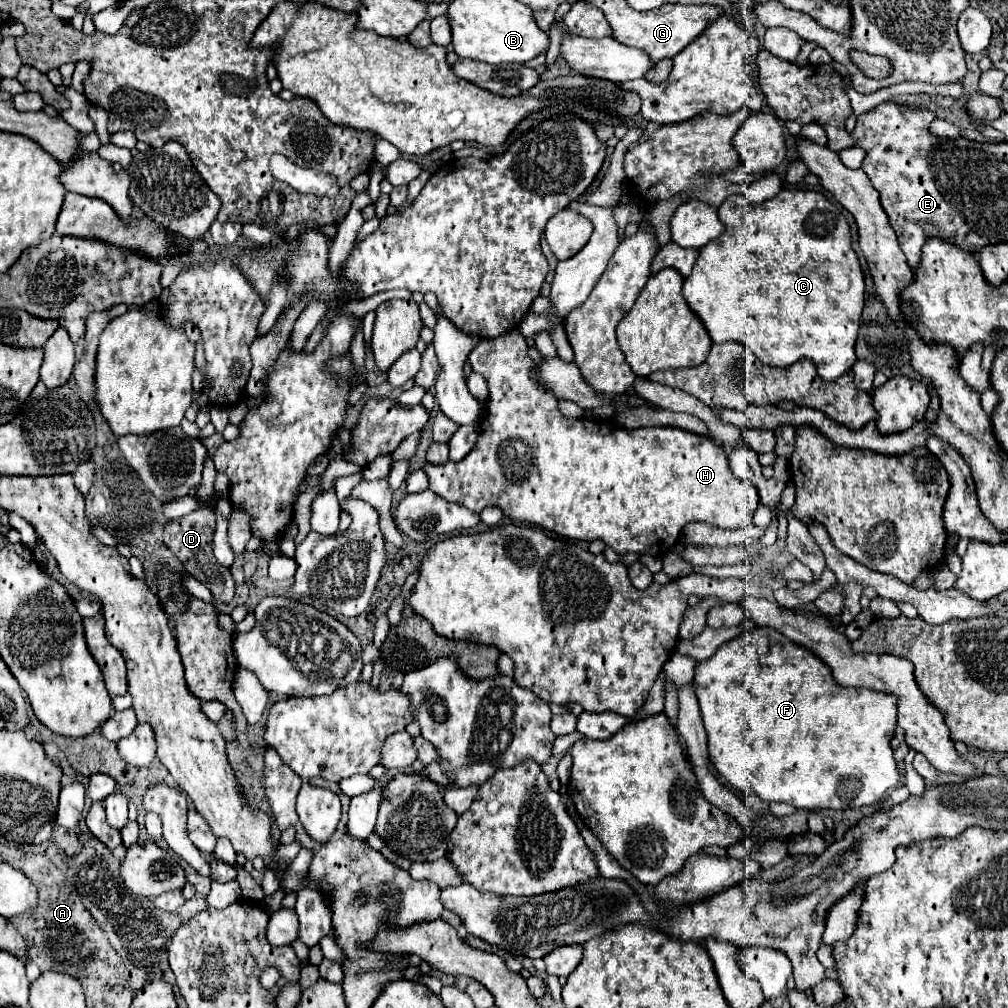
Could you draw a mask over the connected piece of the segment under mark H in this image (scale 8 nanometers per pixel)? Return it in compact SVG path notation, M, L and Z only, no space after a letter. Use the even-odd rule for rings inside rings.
M517 329L493 339L481 339L471 351L469 363L475 373L481 373L487 379L489 403L481 423L479 441L461 463L425 463L423 467L429 477L429 489L443 499L461 503L473 513L497 505L511 519L539 525L569 539L603 539L619 555L665 555L677 543L679 531L693 521L703 521L719 529L739 529L753 523L759 503L757 487L733 475L725 451L707 435L677 427L623 429L583 417L563 417L557 409L553 391L545 391L545 387L533 381L537 367L529 357L525 337Z

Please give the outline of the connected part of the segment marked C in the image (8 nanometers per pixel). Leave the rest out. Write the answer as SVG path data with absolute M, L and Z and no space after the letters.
M781 189L773 199L767 199L763 203L759 203L759 205L747 203L745 197L741 197L741 195L725 199L725 203L721 203L721 207L719 207L719 219L725 223L725 231L721 233L721 237L717 237L715 241L707 243L699 251L699 259L697 259L697 263L693 267L693 273L685 279L685 285L683 285L685 301L697 313L697 317L703 321L703 325L709 331L713 343L741 341L755 353L755 357L759 361L763 361L765 365L771 365L771 367L787 367L787 365L793 365L799 359L813 359L817 363L819 377L825 379L825 381L833 381L839 375L843 375L845 371L849 371L853 367L853 363L857 361L857 357L855 357L855 341L857 341L859 319L861 319L863 303L865 303L865 275L863 275L861 261L859 261L857 253L851 247L851 231L849 231L847 219L841 213L841 209L837 209L819 191Z

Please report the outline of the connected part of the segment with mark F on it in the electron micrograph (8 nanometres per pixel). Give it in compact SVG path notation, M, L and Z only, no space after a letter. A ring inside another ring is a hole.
M757 627L755 631L747 631L739 635L737 639L721 645L713 657L697 663L693 685L695 685L695 693L699 699L699 711L703 717L703 725L707 731L709 761L713 763L713 767L719 771L719 775L725 781L729 781L741 791L747 791L747 793L753 791L759 799L767 803L773 803L773 801L791 803L797 809L815 809L815 807L857 809L865 805L877 805L879 801L883 801L887 791L899 785L901 775L899 775L897 761L895 761L893 747L891 747L891 739L897 727L897 697L891 693L879 693L879 691L869 691L869 689L859 689L859 687L841 687L833 679L831 669L817 655L813 655L813 651L791 643L773 627Z

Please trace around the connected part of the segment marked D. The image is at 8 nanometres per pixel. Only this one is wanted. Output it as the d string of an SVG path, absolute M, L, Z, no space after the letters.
M201 509L201 511L185 515L183 519L169 521L165 525L163 541L177 555L177 559L183 563L187 573L209 587L215 601L229 603L233 599L233 595L235 595L235 579L231 575L231 569L219 565L215 555L213 555L213 531L215 531L215 525L213 525L213 521L209 523L207 517L213 517L211 509Z

